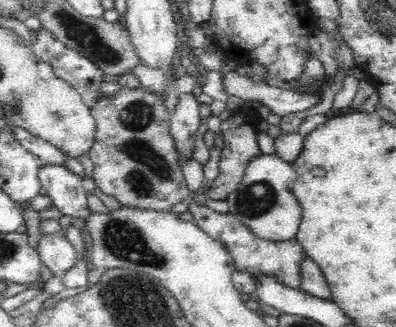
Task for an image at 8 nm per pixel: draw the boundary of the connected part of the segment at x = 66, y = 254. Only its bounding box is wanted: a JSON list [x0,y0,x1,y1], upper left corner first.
[36,218,80,278]

